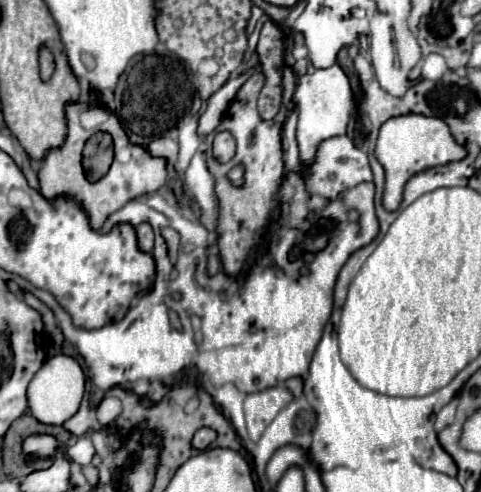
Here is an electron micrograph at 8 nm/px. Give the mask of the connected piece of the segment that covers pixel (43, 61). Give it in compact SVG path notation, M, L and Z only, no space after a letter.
M42 47L42 49L40 49L40 75L42 75L42 79L44 79L44 81L50 79L52 71L54 71L52 53L50 53L46 47Z

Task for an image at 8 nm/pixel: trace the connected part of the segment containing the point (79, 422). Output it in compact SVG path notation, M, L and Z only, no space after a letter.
M80 407L80 411L64 423L64 429L70 431L74 437L82 437L88 431L96 431L98 421L94 419L94 409L92 407Z

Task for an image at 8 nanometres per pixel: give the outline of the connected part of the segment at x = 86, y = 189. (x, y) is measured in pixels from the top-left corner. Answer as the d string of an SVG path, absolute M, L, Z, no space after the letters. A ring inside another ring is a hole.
M80 102L68 103L66 105L66 117L68 117L66 141L60 147L56 147L56 149L52 149L52 151L48 151L44 155L44 159L40 161L38 181L40 181L40 193L46 199L54 199L58 195L68 195L68 197L76 199L84 207L84 211L88 213L92 227L100 229L104 225L104 221L108 219L108 215L112 215L114 211L124 207L130 199L134 199L138 195L144 195L144 193L158 191L166 183L168 173L166 173L166 161L160 159L160 157L154 159L144 147L138 147L138 145L130 143L126 139L126 135L124 135L124 129L122 129L118 117L113 116L108 123L104 122L96 128L96 131L108 132L112 135L114 145L112 167L110 167L110 171L102 179L98 179L96 183L90 183L86 179L86 175L84 175L80 159L82 159L84 143L88 141L88 137L91 137L95 131L86 131L80 125L80 115L84 109L85 104Z

